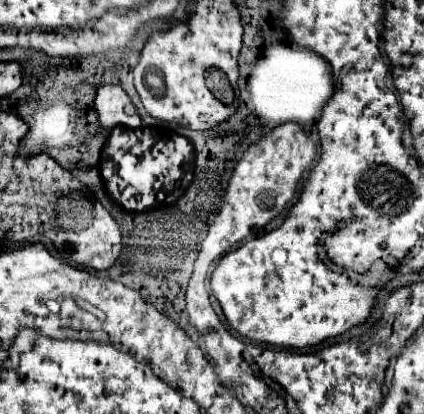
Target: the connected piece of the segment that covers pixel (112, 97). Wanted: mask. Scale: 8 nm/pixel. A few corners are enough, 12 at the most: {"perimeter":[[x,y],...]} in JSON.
{"perimeter":[[103,86],[95,96],[99,124],[139,128],[141,118],[125,114],[131,104],[121,86]]}

